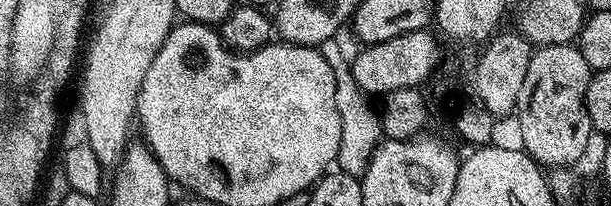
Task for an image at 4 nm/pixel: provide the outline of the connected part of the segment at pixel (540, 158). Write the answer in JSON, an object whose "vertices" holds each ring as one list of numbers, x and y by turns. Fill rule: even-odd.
{"vertices":[[572,43,537,46,530,57,530,69,526,69,526,81,522,81,522,93,518,93,515,114,520,115,520,139,523,150,537,163,550,169,568,169,588,151,588,142,594,138,590,113,586,113,584,98,593,77,593,70,586,65,579,46]]}

